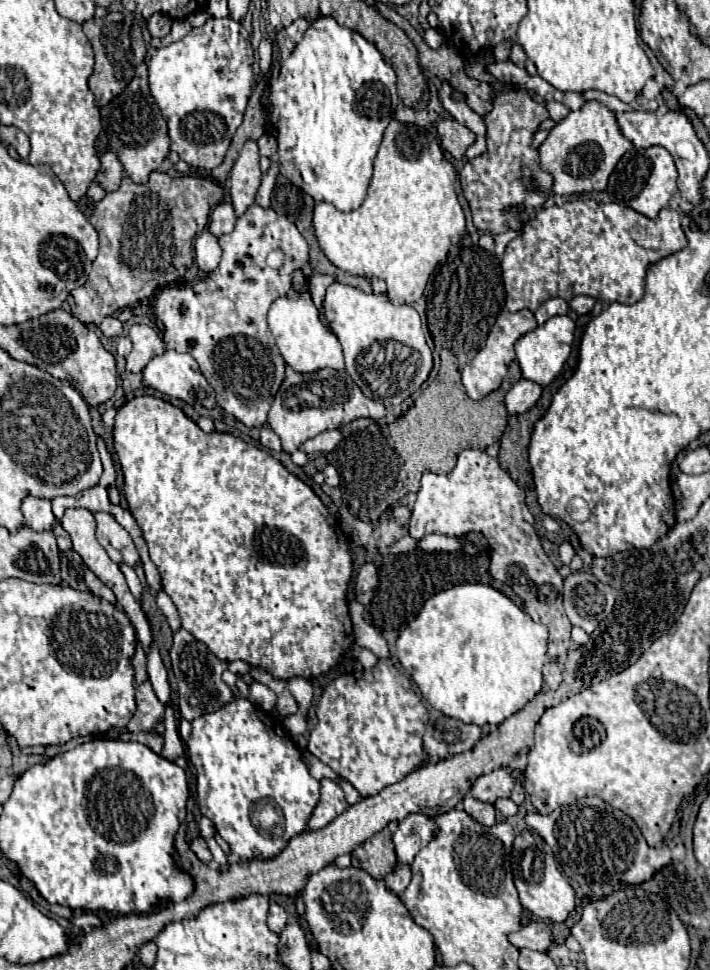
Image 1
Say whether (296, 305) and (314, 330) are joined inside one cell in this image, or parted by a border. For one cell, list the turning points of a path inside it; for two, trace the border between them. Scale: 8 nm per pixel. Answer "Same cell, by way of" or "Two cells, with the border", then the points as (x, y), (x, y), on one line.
Same cell, by way of (304, 318)

